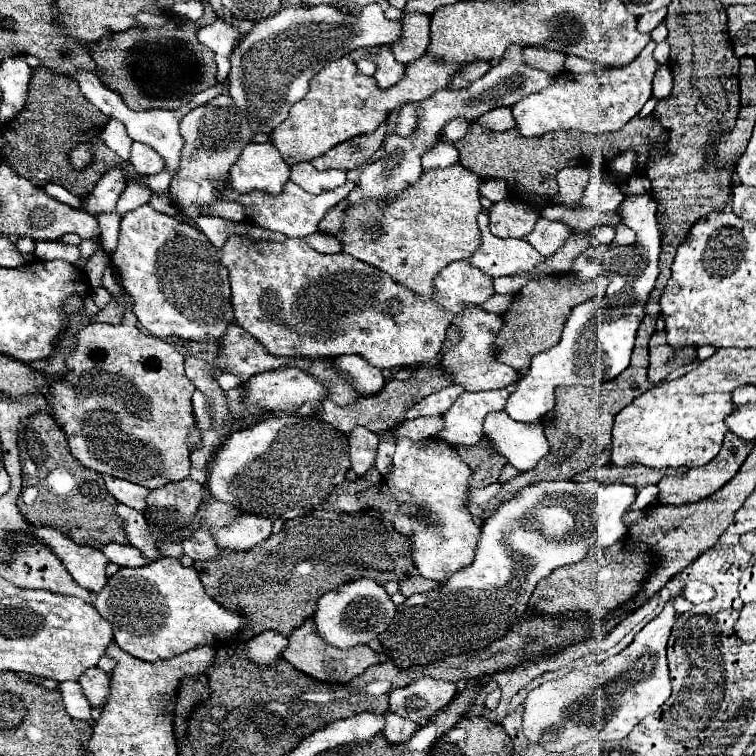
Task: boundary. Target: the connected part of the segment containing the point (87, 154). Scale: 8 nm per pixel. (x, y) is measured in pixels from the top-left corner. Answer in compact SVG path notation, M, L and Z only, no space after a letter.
M79 143L77 147L73 147L69 151L69 163L73 165L73 169L85 169L89 163L93 161L93 149L89 143Z

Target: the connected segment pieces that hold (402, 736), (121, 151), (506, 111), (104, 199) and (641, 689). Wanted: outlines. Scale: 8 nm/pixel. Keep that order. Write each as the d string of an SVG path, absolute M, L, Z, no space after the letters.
M387 713L385 715L385 739L391 743L391 745L399 745L399 743L405 743L411 739L411 735L417 731L419 727L413 725L413 721L409 719L403 719L403 717L397 717L395 713Z
M109 121L107 127L101 131L99 139L112 149L124 161L128 161L130 158L130 149L131 149L131 137L125 133L125 127L119 125L119 121Z
M497 107L493 111L487 111L485 115L481 115L479 119L475 119L475 123L479 123L485 131L507 131L513 127L513 115L511 115L511 107Z
M115 165L99 179L95 191L83 203L83 209L91 215L113 211L119 195L125 191L125 187L127 187L127 171L123 169L123 165Z
M671 597L665 603L663 611L651 623L647 623L635 635L635 641L629 647L625 647L619 655L613 655L599 665L589 665L579 671L567 673L565 677L561 677L565 679L565 687L557 685L561 683L561 679L549 681L547 695L551 695L551 701L533 701L533 705L529 705L529 717L521 719L523 735L531 743L549 747L549 751L569 751L579 743L591 739L623 739L645 715L661 707L663 701L671 695L665 647L671 629L677 621L673 599L675 597Z

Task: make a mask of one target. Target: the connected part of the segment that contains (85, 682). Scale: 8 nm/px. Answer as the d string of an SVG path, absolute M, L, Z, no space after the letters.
M91 667L87 669L79 681L77 681L83 689L83 695L87 697L89 705L91 707L103 707L107 703L107 697L109 697L109 683L111 683L111 677L109 673L101 671L99 667Z

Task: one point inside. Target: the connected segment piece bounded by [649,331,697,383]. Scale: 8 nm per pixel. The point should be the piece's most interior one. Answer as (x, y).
(664, 359)

